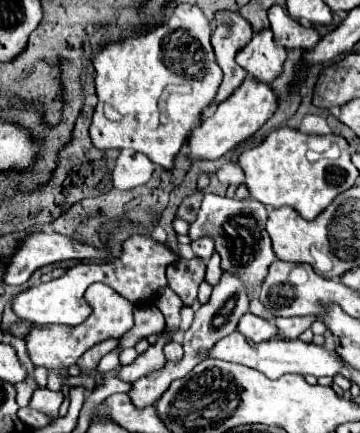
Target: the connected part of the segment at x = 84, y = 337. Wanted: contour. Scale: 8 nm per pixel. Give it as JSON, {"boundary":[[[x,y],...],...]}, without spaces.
{"boundary":[[[92,284],[86,290],[86,300],[92,306],[92,316],[78,324],[78,326],[36,326],[30,332],[30,338],[26,338],[26,348],[30,354],[30,360],[34,362],[34,366],[44,366],[50,370],[50,376],[47,380],[47,388],[50,390],[60,390],[62,380],[66,378],[64,372],[68,366],[76,364],[76,360],[90,350],[92,346],[114,338],[120,340],[124,332],[128,332],[132,328],[132,308],[130,302],[126,302],[118,292],[114,292],[110,286],[106,284]]]}

